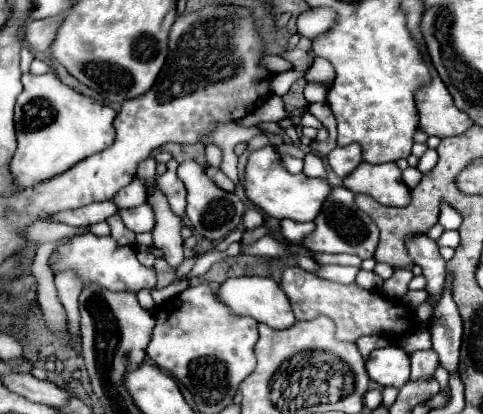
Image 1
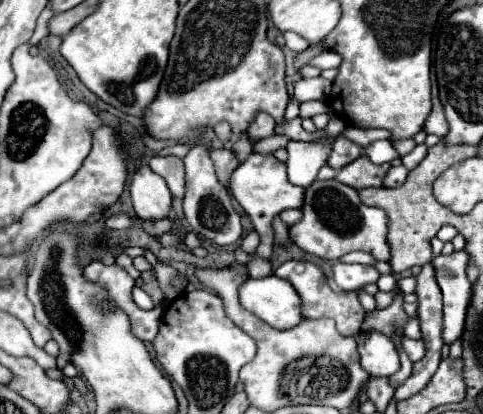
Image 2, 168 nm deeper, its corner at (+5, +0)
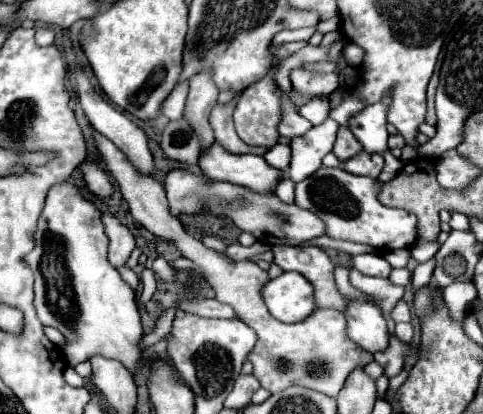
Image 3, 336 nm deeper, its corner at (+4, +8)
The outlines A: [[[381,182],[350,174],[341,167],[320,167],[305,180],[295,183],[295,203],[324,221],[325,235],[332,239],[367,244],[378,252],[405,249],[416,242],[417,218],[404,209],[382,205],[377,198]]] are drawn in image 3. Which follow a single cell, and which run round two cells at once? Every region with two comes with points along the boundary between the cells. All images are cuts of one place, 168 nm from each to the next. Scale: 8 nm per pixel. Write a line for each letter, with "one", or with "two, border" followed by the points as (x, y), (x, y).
A: one

